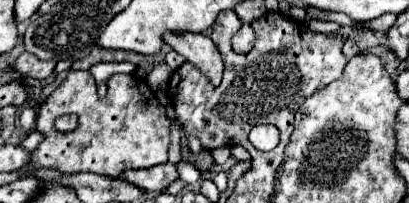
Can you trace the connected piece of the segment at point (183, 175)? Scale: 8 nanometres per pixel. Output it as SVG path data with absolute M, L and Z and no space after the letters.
M184 161L178 163L178 173L180 173L180 179L186 183L196 183L200 179L200 171L196 171L192 165L188 165Z

